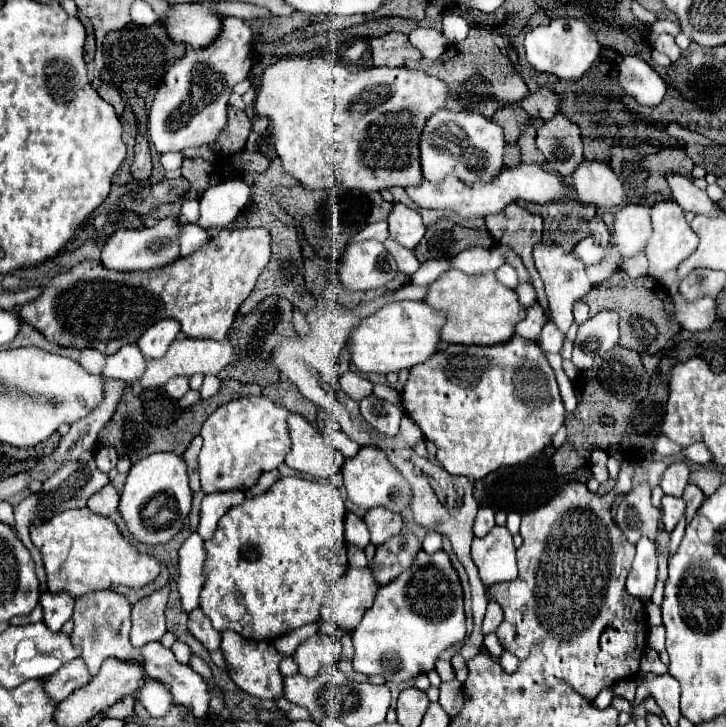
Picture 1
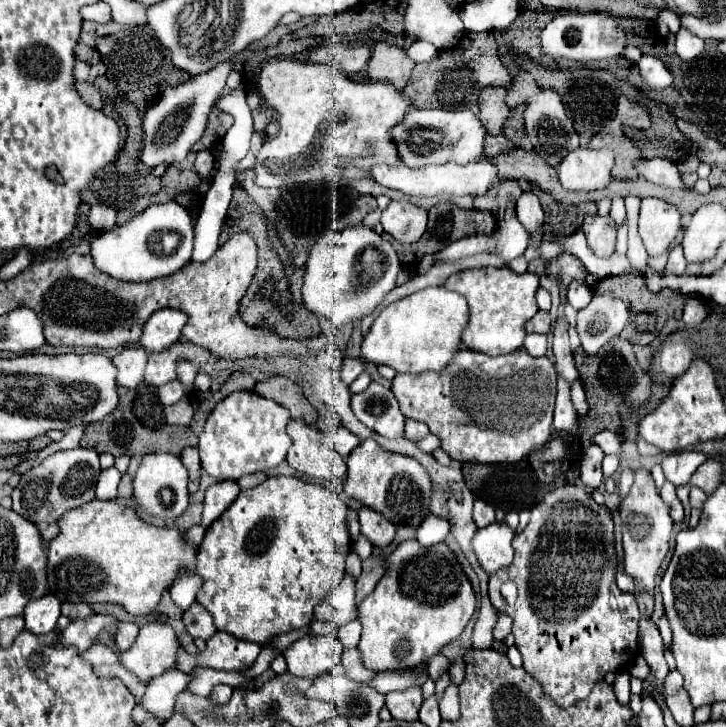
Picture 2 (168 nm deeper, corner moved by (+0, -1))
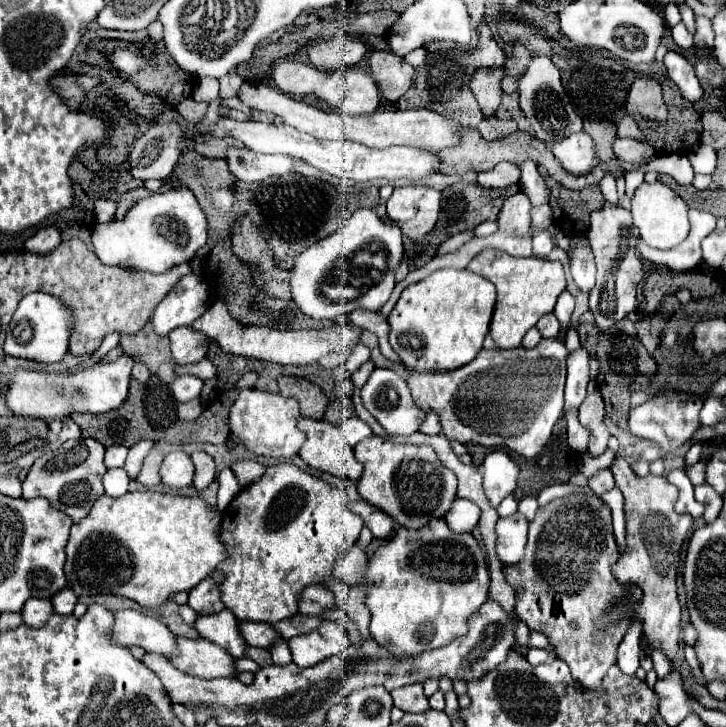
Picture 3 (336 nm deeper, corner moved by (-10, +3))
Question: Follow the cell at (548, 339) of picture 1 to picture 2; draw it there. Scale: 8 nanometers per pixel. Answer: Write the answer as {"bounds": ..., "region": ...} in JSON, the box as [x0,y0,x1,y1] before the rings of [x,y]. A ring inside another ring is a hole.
{"bounds":[522,333,546,357],"region":[[[528,333],[522,347],[524,347],[532,357],[544,357],[544,355],[546,355],[546,335]]]}

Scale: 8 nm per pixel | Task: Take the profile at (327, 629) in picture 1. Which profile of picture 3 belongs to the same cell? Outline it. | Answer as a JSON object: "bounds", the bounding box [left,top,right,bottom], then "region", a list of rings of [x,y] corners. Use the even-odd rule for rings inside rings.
{"bounds":[240,621,282,649],"region":[[[240,621],[240,631],[242,631],[242,637],[252,647],[262,647],[262,649],[270,649],[282,639],[282,635],[272,625],[266,625],[266,623]]]}

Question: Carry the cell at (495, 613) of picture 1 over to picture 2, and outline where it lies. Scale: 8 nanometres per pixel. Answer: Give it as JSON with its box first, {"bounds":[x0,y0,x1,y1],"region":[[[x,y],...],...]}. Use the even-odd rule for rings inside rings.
{"bounds":[494,613,512,639],"region":[[[500,613],[498,615],[498,623],[494,627],[494,639],[504,639],[510,633],[510,629],[512,629],[512,619],[508,615]]]}

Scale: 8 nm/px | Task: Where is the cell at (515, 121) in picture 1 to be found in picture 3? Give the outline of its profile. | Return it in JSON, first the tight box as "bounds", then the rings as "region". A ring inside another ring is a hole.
{"bounds":[470,69,504,119],"region":[[[480,69],[470,83],[472,93],[486,119],[494,117],[496,109],[502,103],[502,87],[500,87],[502,77],[504,77],[504,69],[490,69],[490,71]]]}

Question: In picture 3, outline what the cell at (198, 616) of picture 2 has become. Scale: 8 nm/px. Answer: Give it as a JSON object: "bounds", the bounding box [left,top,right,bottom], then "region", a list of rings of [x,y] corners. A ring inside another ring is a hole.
{"bounds":[188,579,224,615],"region":[[[204,579],[198,587],[194,587],[188,595],[188,605],[198,615],[216,615],[224,609],[220,601],[220,589],[214,585],[214,579]]]}

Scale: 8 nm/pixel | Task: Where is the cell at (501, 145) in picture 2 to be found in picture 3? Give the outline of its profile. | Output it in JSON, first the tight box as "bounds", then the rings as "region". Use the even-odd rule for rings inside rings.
{"bounds":[478,117,518,141],"region":[[[496,117],[484,119],[478,126],[481,136],[487,141],[493,141],[518,130],[514,120],[503,121]]]}

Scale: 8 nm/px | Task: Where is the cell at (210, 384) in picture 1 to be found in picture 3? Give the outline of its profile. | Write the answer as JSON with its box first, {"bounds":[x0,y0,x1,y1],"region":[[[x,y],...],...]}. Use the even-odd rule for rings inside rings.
{"bounds":[176,359,216,381],"region":[[[204,359],[204,361],[198,363],[198,365],[182,365],[182,367],[178,365],[178,367],[176,367],[176,375],[184,375],[184,373],[196,375],[196,377],[200,377],[202,381],[216,379],[216,367],[214,367],[214,363],[208,361],[208,359]]]}

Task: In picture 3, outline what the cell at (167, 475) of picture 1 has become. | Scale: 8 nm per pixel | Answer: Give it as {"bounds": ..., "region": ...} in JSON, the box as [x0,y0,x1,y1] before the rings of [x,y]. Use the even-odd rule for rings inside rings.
{"bounds":[160,451,194,489],"region":[[[172,451],[164,457],[160,467],[160,483],[168,489],[184,489],[194,481],[194,463],[184,451]]]}

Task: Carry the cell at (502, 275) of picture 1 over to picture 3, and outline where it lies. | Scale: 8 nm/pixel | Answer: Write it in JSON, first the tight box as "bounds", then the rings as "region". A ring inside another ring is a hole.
{"bounds":[532,233,552,259],"region":[[[538,233],[538,235],[532,239],[532,251],[534,251],[534,257],[544,259],[544,257],[552,251],[550,237],[548,237],[546,233]]]}

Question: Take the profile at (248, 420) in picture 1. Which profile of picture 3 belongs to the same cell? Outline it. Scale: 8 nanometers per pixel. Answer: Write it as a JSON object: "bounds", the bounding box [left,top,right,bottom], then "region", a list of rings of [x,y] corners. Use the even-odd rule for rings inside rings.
{"bounds":[228,389,304,459],"region":[[[242,389],[234,405],[230,407],[228,415],[228,433],[230,437],[236,437],[238,443],[254,455],[262,457],[276,457],[276,459],[288,459],[298,455],[304,435],[298,431],[296,423],[300,419],[300,407],[298,401],[292,397],[284,397],[280,393],[264,393],[258,389]]]}

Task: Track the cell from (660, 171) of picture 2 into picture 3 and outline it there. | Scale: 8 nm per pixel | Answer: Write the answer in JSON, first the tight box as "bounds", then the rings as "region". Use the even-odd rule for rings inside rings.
{"bounds":[614,139,654,167],"region":[[[616,139],[614,141],[614,153],[626,161],[638,167],[638,163],[646,163],[650,155],[654,155],[654,147],[648,141],[636,141],[636,139]]]}

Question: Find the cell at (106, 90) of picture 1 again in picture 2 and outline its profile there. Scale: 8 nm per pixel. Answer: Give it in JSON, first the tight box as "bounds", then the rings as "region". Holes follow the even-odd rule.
{"bounds":[76,81,102,109],"region":[[[76,81],[76,91],[78,95],[92,107],[92,109],[102,109],[102,95],[94,89],[92,83],[84,83],[84,81]]]}

